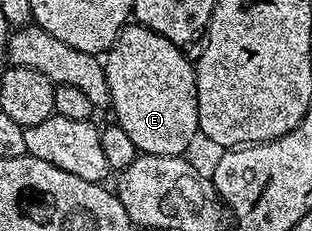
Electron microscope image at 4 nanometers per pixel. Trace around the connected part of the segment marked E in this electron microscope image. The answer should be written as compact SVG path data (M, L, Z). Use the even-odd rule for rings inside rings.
M136 23L126 25L116 43L104 54L111 113L117 116L114 117L115 123L123 127L123 131L127 131L127 136L131 138L131 143L135 143L138 154L180 157L192 143L193 136L198 136L197 70L194 62L185 57L188 56L179 47L175 47L171 39L163 39L163 35Z

